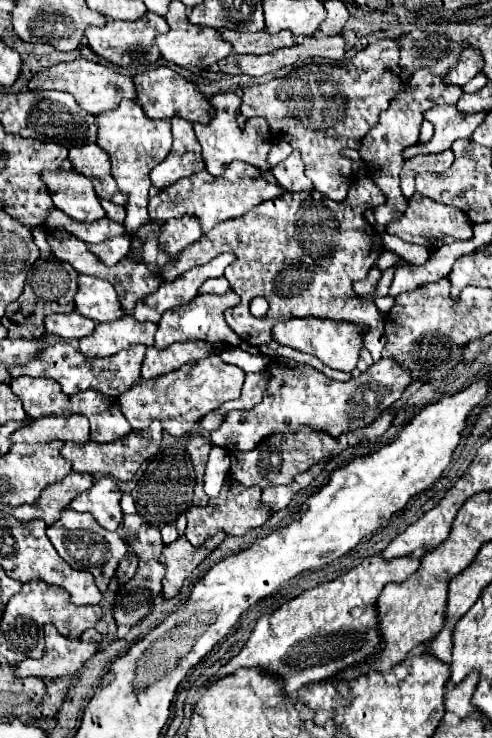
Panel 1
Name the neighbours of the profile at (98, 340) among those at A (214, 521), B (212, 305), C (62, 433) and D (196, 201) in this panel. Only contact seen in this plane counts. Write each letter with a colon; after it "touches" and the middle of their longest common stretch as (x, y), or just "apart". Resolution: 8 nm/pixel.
A: apart
B: touches (154, 334)
C: apart
D: apart

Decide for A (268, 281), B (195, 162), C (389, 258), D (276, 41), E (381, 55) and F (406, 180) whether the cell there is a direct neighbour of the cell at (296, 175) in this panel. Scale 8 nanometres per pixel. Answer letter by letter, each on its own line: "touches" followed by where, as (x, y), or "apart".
A: touches (298, 191)
B: apart
C: apart
D: apart
E: touches (304, 167)
F: apart

